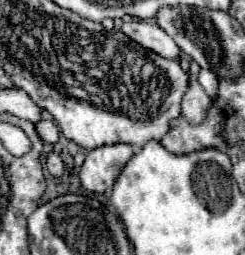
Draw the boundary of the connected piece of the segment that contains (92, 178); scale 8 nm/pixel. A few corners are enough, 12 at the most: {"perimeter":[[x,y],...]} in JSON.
{"perimeter":[[132,145],[88,151],[82,187],[108,191],[132,155]]}

